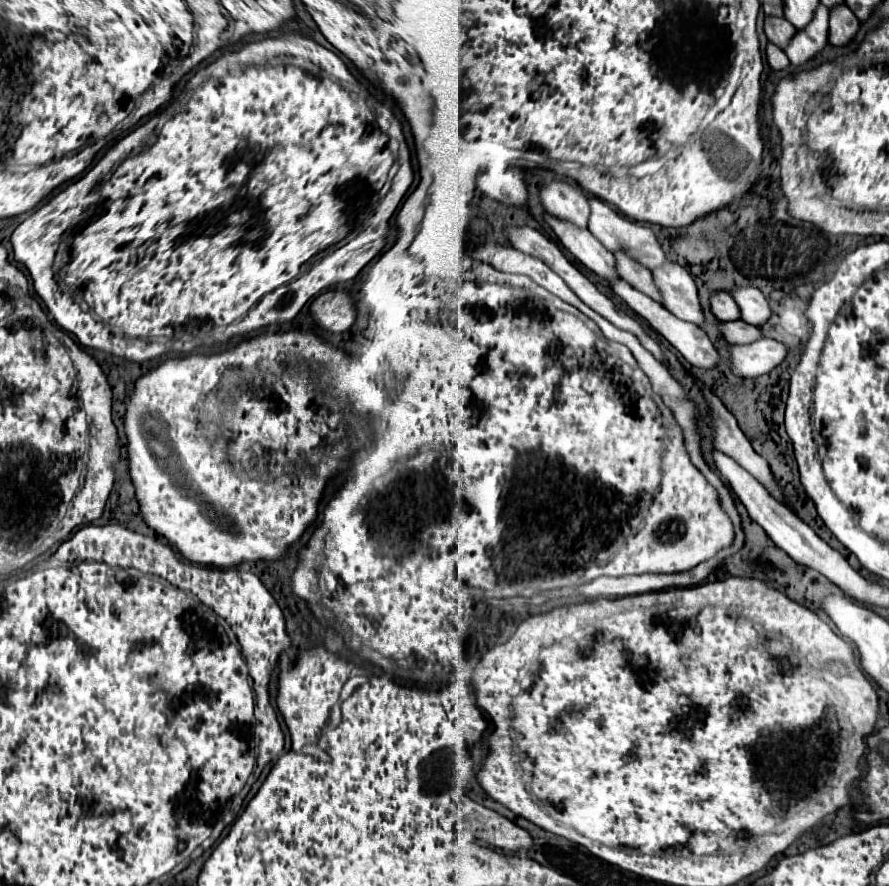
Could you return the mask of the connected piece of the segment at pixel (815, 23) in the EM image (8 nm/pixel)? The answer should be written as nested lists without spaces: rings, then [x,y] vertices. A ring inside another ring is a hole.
[[[817,6],[811,22],[797,30],[797,34],[789,40],[785,46],[785,54],[791,60],[791,64],[801,66],[807,60],[811,60],[825,44],[827,44],[827,22],[829,22],[829,10],[825,6]]]

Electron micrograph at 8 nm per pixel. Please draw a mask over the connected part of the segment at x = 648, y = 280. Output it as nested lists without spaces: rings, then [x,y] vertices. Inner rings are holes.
[[[613,252],[613,256],[615,256],[615,268],[617,268],[619,278],[623,278],[625,282],[629,282],[633,288],[647,294],[649,298],[653,298],[657,302],[661,300],[661,296],[659,296],[659,292],[657,292],[657,288],[653,284],[653,276],[651,276],[649,268],[633,262],[633,258],[629,258],[627,254]]]

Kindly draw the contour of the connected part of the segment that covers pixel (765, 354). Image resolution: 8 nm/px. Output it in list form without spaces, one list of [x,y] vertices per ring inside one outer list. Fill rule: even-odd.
[[[761,338],[753,344],[735,344],[729,348],[729,372],[741,380],[757,378],[779,366],[785,354],[785,346],[771,338]]]

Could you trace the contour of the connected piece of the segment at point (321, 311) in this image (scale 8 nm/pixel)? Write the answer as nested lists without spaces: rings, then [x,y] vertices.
[[[325,292],[313,300],[311,318],[319,328],[333,334],[341,334],[353,324],[355,308],[345,292]]]

